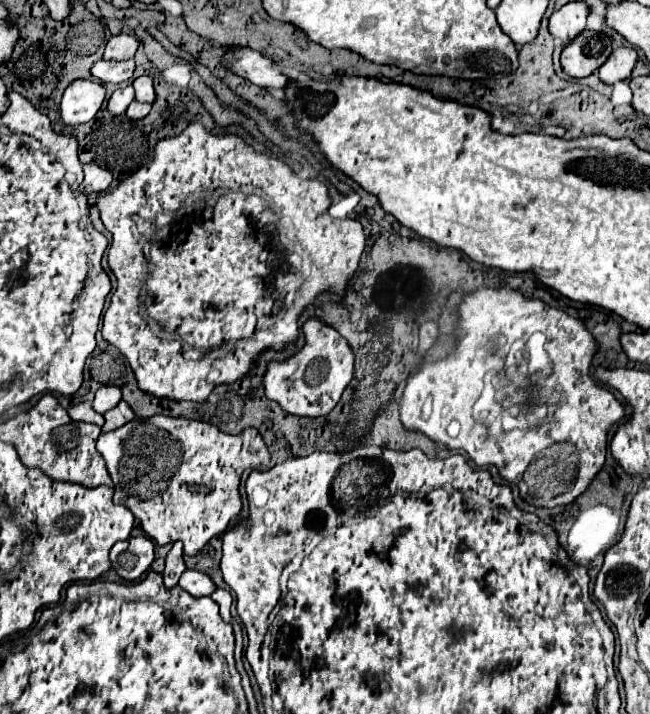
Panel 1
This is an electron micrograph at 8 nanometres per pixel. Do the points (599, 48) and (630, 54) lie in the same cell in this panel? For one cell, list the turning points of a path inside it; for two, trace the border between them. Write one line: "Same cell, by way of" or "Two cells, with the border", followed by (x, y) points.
Two cells, with the border (597, 72), (597, 70), (606, 62), (606, 59), (608, 59), (608, 57), (610, 57), (610, 55), (613, 53), (615, 47)

